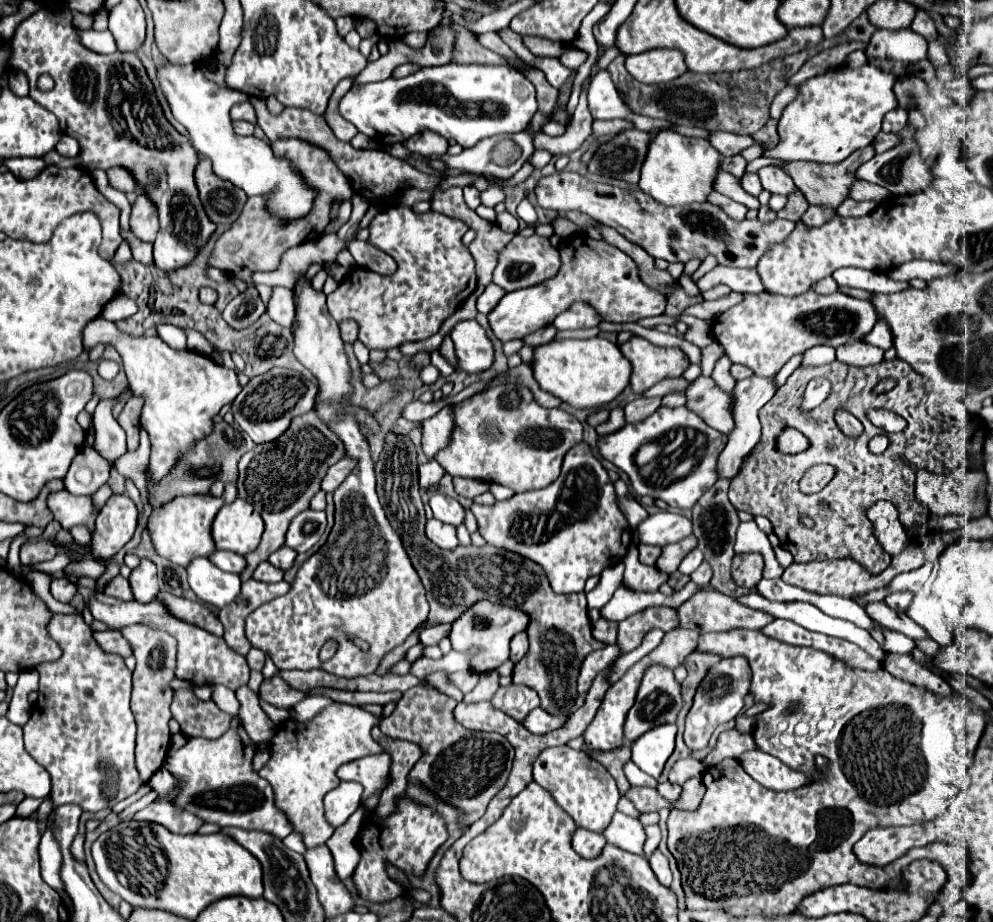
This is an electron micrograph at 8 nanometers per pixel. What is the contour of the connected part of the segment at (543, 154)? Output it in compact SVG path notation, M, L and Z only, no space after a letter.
M534 150L534 154L530 156L530 164L534 166L534 168L544 168L548 162L550 162L550 158L552 158L552 154L548 152L548 150Z

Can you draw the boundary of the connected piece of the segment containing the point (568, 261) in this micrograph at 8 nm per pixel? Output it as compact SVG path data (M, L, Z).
M580 234L572 238L568 246L560 250L560 254L564 256L564 268L560 268L560 272L552 280L548 280L548 284L510 292L488 314L490 328L500 342L520 340L552 324L558 314L562 314L570 304L580 300L594 306L608 322L638 322L648 316L664 314L666 298L640 280L634 260L616 246L604 240L590 240L588 236Z

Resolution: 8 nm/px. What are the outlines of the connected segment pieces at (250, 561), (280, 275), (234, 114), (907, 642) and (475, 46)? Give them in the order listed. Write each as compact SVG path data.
M316 412L298 416L298 420L290 424L288 432L284 432L280 440L274 440L272 444L258 444L254 450L242 456L238 496L250 502L266 524L258 548L244 556L246 570L240 574L242 582L250 580L256 566L284 546L284 532L288 530L290 520L308 510L308 500L320 490L320 480L324 478L328 466L336 464L340 458L344 458L344 444L340 444L340 440L336 440L336 436L332 436L332 432L328 432L328 428L316 420Z
M336 234L320 236L318 240L300 244L296 248L290 248L278 270L274 272L255 272L252 275L253 284L266 284L266 286L282 286L282 288L294 288L294 282L298 280L298 274L306 274L312 264L326 264L334 262L336 254L346 246L344 240L340 240Z
M242 102L242 104L232 106L230 118L232 120L246 120L246 122L250 122L250 124L256 126L256 114L254 114L254 108L250 106L250 102Z
M882 630L886 634L886 640L884 644L880 644L880 648L884 652L896 652L896 654L908 654L914 650L914 640L896 632L896 630Z
M450 24L452 30L456 32L456 54L454 54L454 62L458 64L468 64L468 62L478 62L478 64L508 64L502 60L502 56L496 56L492 50L484 48L478 40L474 40L472 32L458 26L458 24Z

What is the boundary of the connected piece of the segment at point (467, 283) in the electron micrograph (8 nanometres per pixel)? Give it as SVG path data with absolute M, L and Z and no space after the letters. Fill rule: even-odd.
M396 204L378 214L368 230L370 244L390 254L398 262L398 272L380 276L356 268L338 290L328 296L328 312L336 322L354 320L358 324L358 340L370 350L390 350L404 342L434 336L462 300L476 290L474 258L468 246L462 244L468 226L434 210L418 214L410 206Z

